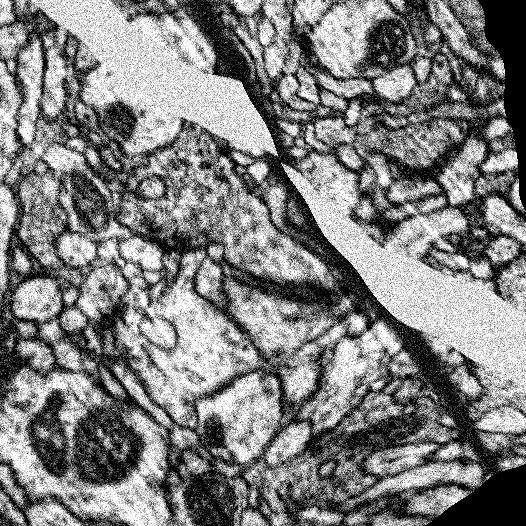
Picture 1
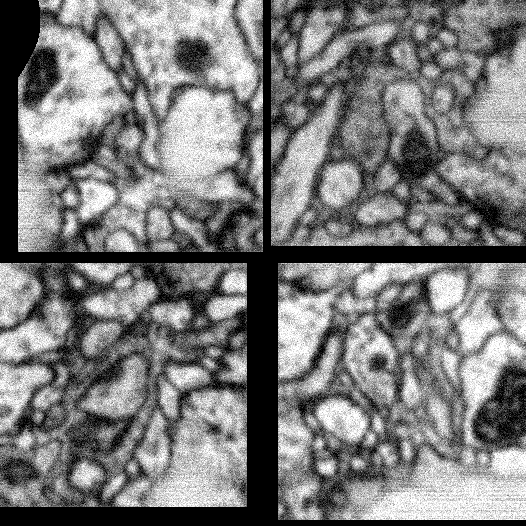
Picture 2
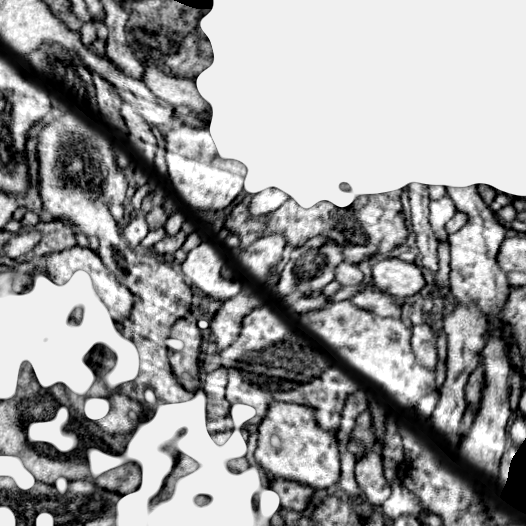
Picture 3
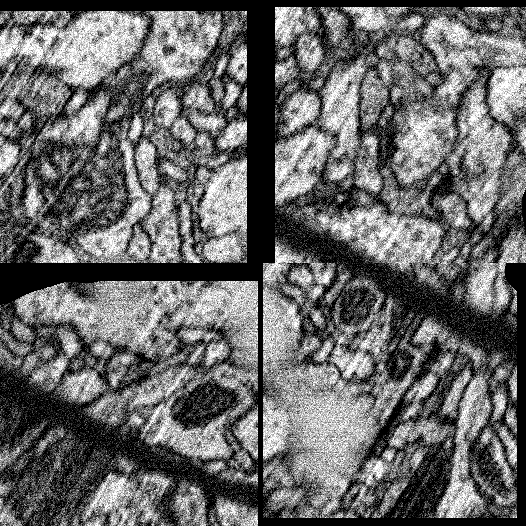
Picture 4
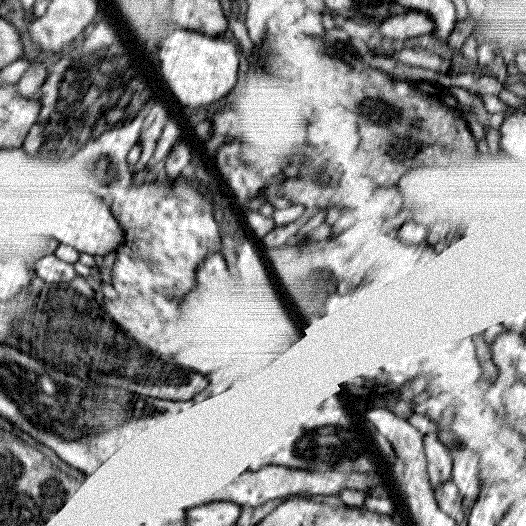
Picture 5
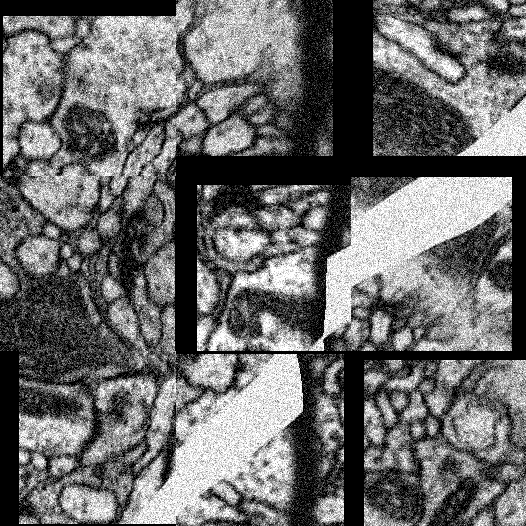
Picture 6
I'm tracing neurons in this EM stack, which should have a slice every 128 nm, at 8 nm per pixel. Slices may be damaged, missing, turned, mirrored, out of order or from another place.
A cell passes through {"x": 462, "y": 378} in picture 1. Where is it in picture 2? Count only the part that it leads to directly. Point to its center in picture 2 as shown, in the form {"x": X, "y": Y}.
{"x": 130, "y": 501}

